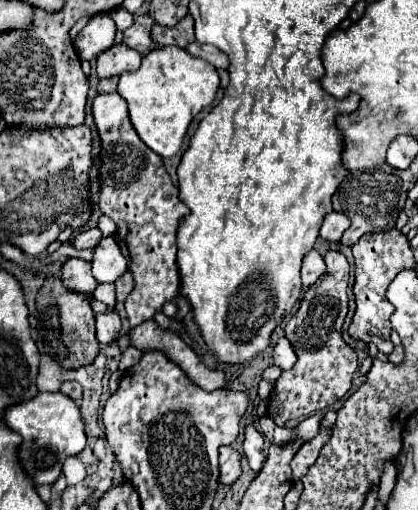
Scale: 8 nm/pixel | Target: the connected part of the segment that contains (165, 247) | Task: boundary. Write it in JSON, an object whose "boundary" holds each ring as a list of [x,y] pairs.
{"boundary":[[[100,93],[92,103],[92,113],[102,139],[100,209],[118,225],[114,239],[128,261],[128,269],[134,273],[136,285],[124,305],[130,327],[136,327],[160,313],[164,303],[176,299],[180,293],[176,233],[182,217],[190,211],[180,201],[162,157],[156,155],[132,127],[124,97],[118,93]]]}

